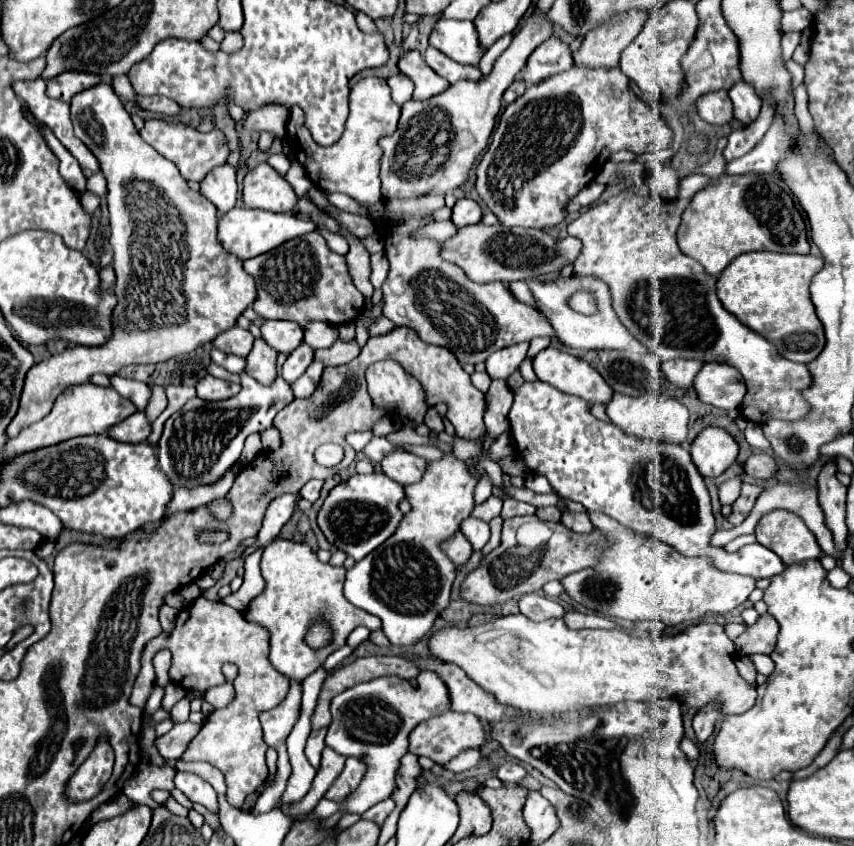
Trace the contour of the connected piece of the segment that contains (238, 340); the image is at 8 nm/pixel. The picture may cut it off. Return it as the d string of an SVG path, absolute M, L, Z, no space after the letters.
M239 326L229 328L227 332L221 332L215 340L213 346L217 350L229 352L229 354L237 354L237 356L247 356L251 352L253 346L253 336L249 330L243 330Z

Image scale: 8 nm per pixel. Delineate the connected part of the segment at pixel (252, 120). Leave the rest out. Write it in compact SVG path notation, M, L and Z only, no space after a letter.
M267 104L263 108L257 108L253 112L247 114L243 128L247 130L269 130L273 134L277 134L277 138L285 138L287 136L287 120L289 120L289 110L287 108L279 108L279 104Z

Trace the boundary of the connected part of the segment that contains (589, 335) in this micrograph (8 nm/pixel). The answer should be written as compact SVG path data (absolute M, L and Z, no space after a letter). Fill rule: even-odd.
M559 276L557 280L551 280L551 282L539 282L539 280L531 280L531 282L511 282L509 288L525 304L531 304L531 296L533 296L535 306L551 320L551 326L555 328L557 336L561 338L561 342L565 346L581 348L585 352L589 352L589 350L615 350L615 348L617 350L627 350L627 352L639 352L639 354L650 352L647 350L647 346L643 346L639 340L635 340L635 336L619 322L619 316L615 314L615 310L611 306L609 286L603 280L595 278L595 276L583 276L583 278L579 278L579 276L569 276L569 278ZM585 288L591 290L597 296L599 312L593 314L593 316L577 314L567 304L567 298L573 292L585 290Z

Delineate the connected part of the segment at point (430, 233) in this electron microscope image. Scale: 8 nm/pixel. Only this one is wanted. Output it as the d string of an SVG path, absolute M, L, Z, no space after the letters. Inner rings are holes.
M434 221L425 227L418 229L412 233L415 238L433 238L444 242L454 236L458 228L450 221Z

